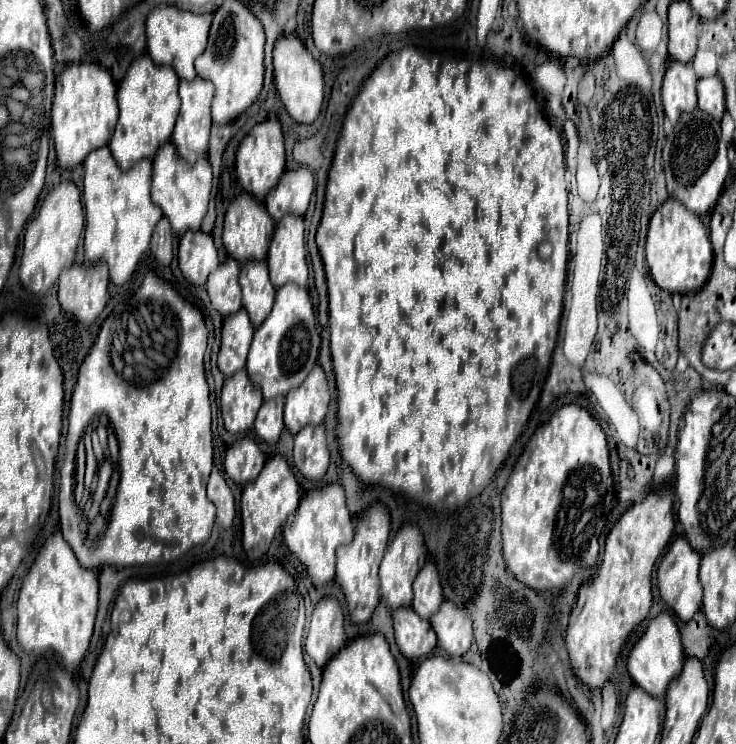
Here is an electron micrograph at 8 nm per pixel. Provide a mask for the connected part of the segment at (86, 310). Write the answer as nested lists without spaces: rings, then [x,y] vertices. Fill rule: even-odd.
[[[74,265],[62,273],[58,283],[58,301],[64,311],[72,313],[82,325],[92,327],[108,303],[108,267]]]

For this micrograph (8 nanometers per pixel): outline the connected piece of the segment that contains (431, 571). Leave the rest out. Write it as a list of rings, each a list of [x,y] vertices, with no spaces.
[[[428,561],[418,579],[414,581],[414,601],[412,601],[412,609],[422,617],[422,619],[430,619],[440,603],[444,601],[442,597],[442,587],[440,587],[440,579],[438,579],[438,571],[434,567],[432,561]]]

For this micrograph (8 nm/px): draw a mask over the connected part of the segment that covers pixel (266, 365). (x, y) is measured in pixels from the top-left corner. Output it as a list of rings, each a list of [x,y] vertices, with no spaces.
[[[286,283],[282,291],[276,291],[276,301],[270,315],[254,333],[254,341],[246,363],[248,377],[262,391],[264,399],[288,395],[288,391],[302,385],[310,369],[316,365],[318,347],[320,347],[320,333],[314,319],[312,299],[306,289]]]

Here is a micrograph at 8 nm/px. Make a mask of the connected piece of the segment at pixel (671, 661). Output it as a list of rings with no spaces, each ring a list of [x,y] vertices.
[[[660,613],[650,621],[646,633],[638,639],[628,657],[628,671],[638,687],[642,687],[648,695],[662,699],[668,691],[668,685],[682,673],[682,663],[686,655],[680,641],[680,631],[676,621],[668,613]]]

